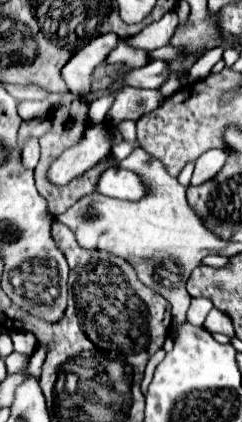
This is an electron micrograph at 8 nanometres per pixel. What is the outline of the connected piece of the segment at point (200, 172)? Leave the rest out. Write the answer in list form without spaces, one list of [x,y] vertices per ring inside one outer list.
[[[208,150],[204,152],[198,160],[196,160],[196,168],[192,174],[192,184],[202,184],[206,180],[210,180],[212,174],[216,174],[224,162],[226,162],[226,152],[224,150]]]

